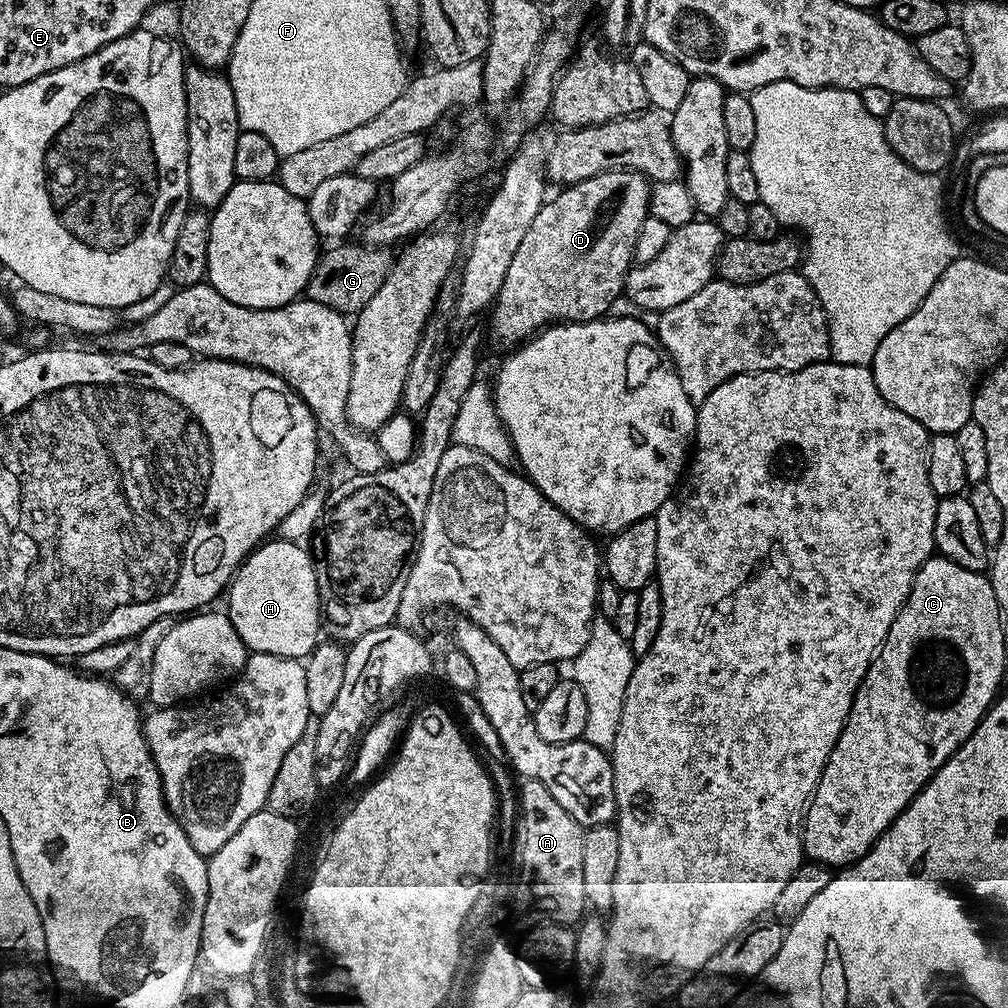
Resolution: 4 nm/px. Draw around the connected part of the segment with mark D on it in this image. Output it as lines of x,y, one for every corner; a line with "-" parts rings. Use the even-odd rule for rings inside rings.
631,171
602,173
561,187
557,192
560,193
553,200
552,197
545,199
530,230
526,230
510,262
510,270
506,270
502,290
498,290
491,305
492,336
500,344
519,346
557,322
581,324
587,320
599,320
624,291
624,279
634,264
638,232
643,220
650,215
648,199
652,184
648,176

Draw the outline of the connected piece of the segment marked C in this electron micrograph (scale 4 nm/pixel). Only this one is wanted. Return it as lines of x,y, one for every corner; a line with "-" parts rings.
939,554
929,556
928,561
918,570
910,594
902,610
894,618
890,634
880,647
880,653
874,657
872,665
866,670
864,681
858,686
842,734
822,770
822,778
818,782
816,793
808,802
808,810
804,813
804,854
809,861
829,866
847,866
855,864
872,849
877,838
896,821
896,816
902,814
905,806
931,782
932,776
966,742
966,738
974,734
981,718
992,707
993,700
1002,688
1000,679
1004,676
1004,648
1006,642
1002,638
1000,607
992,589
991,579
984,572
966,570
953,560
947,560
945,556

